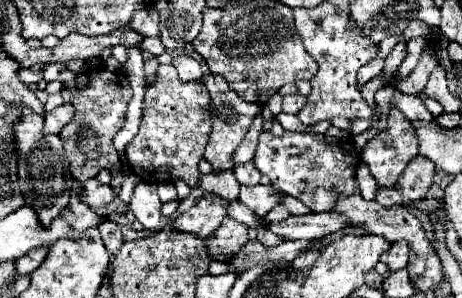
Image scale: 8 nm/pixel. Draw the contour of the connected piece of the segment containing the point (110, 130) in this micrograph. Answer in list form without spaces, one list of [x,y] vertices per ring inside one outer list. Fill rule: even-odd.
[[[45,64],[43,68],[45,82],[53,82],[61,78],[63,90],[61,96],[65,104],[73,104],[75,116],[71,122],[61,130],[61,140],[65,148],[65,156],[69,160],[69,170],[81,182],[95,178],[101,168],[113,168],[119,156],[113,148],[113,136],[125,124],[127,104],[133,96],[129,80],[123,72],[107,72],[107,70],[91,70],[87,74],[69,72],[65,64]]]

